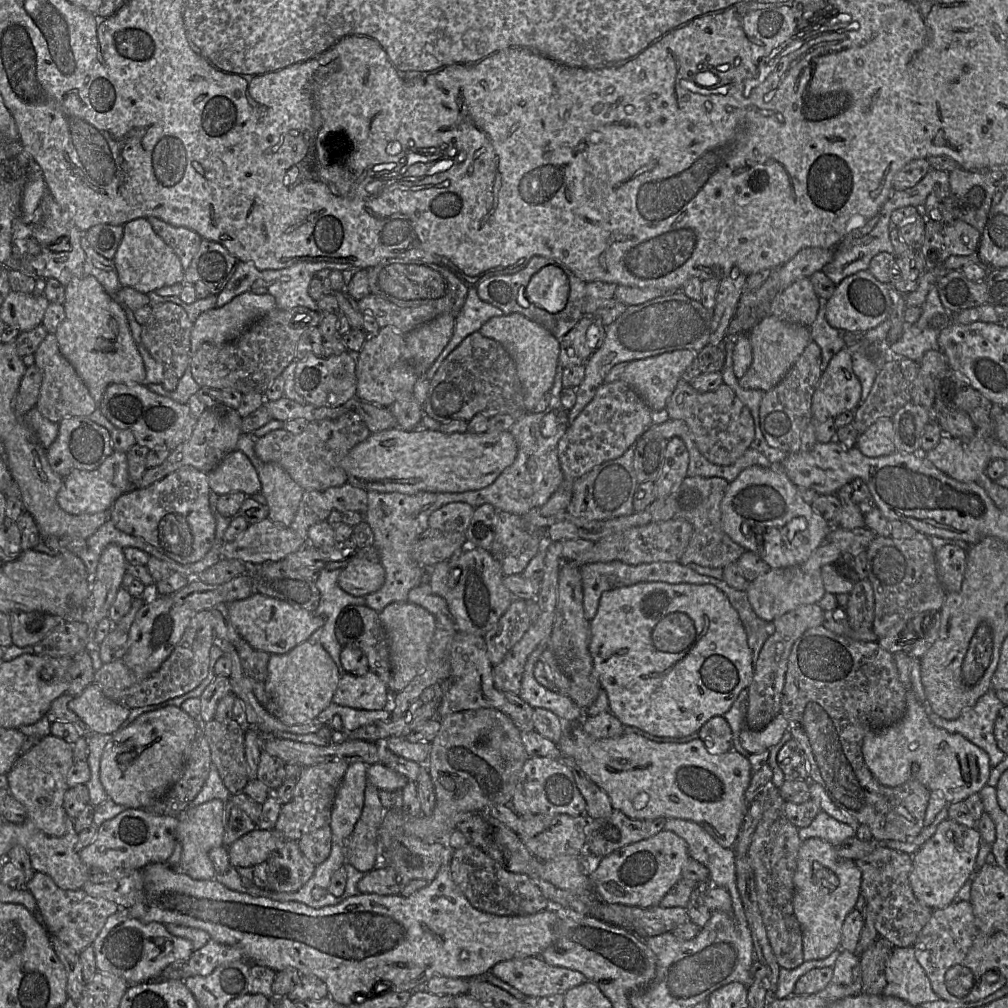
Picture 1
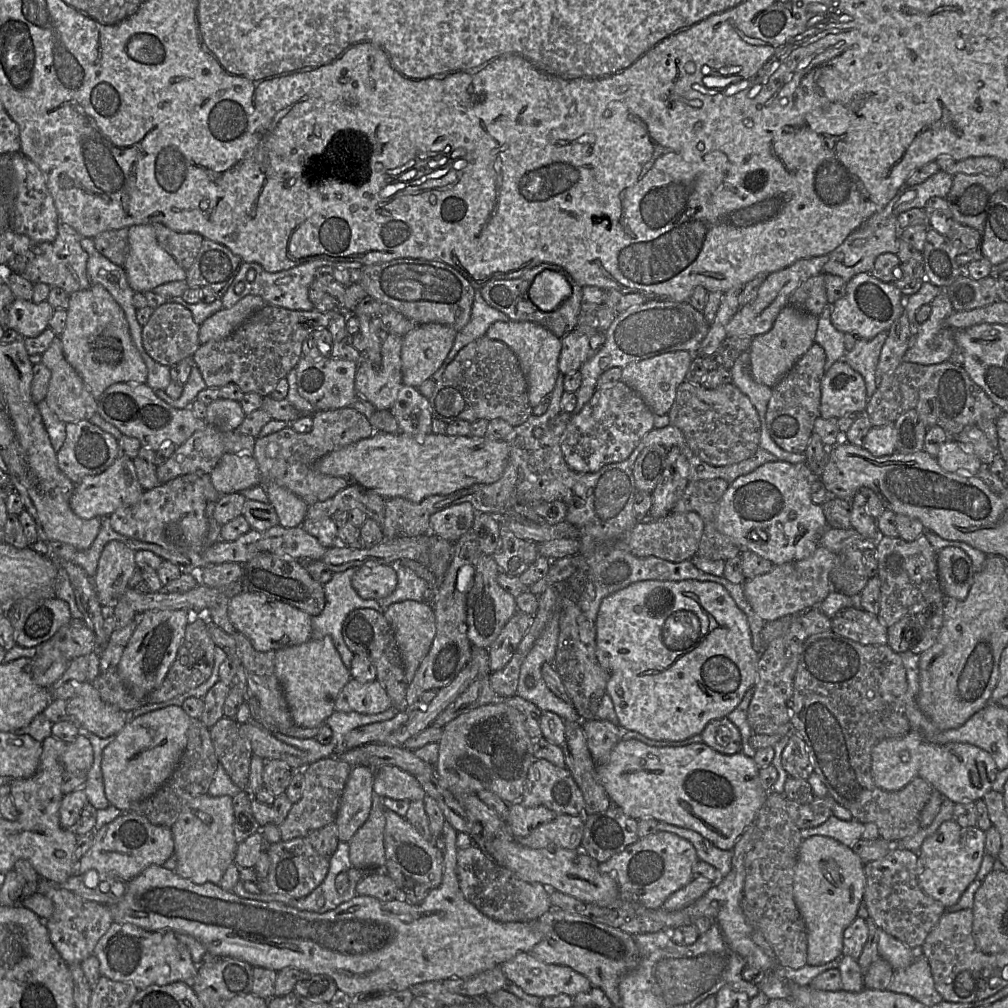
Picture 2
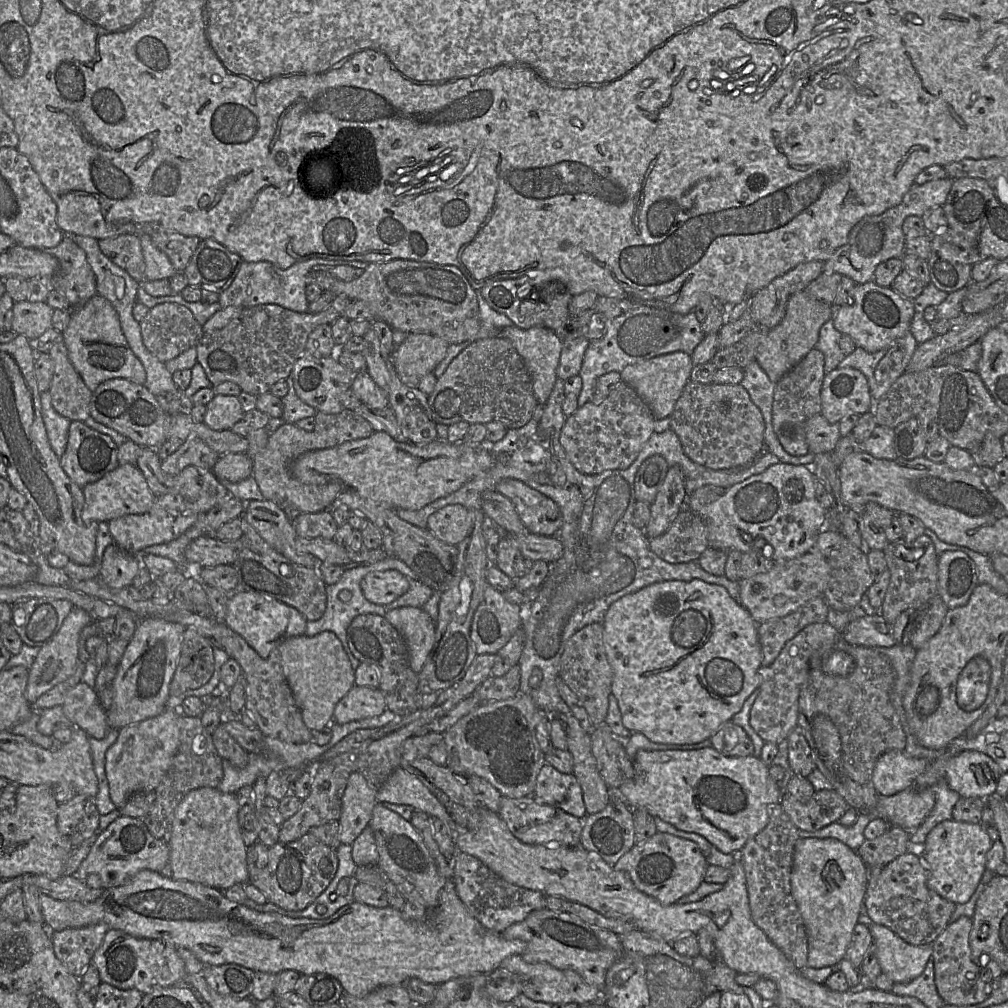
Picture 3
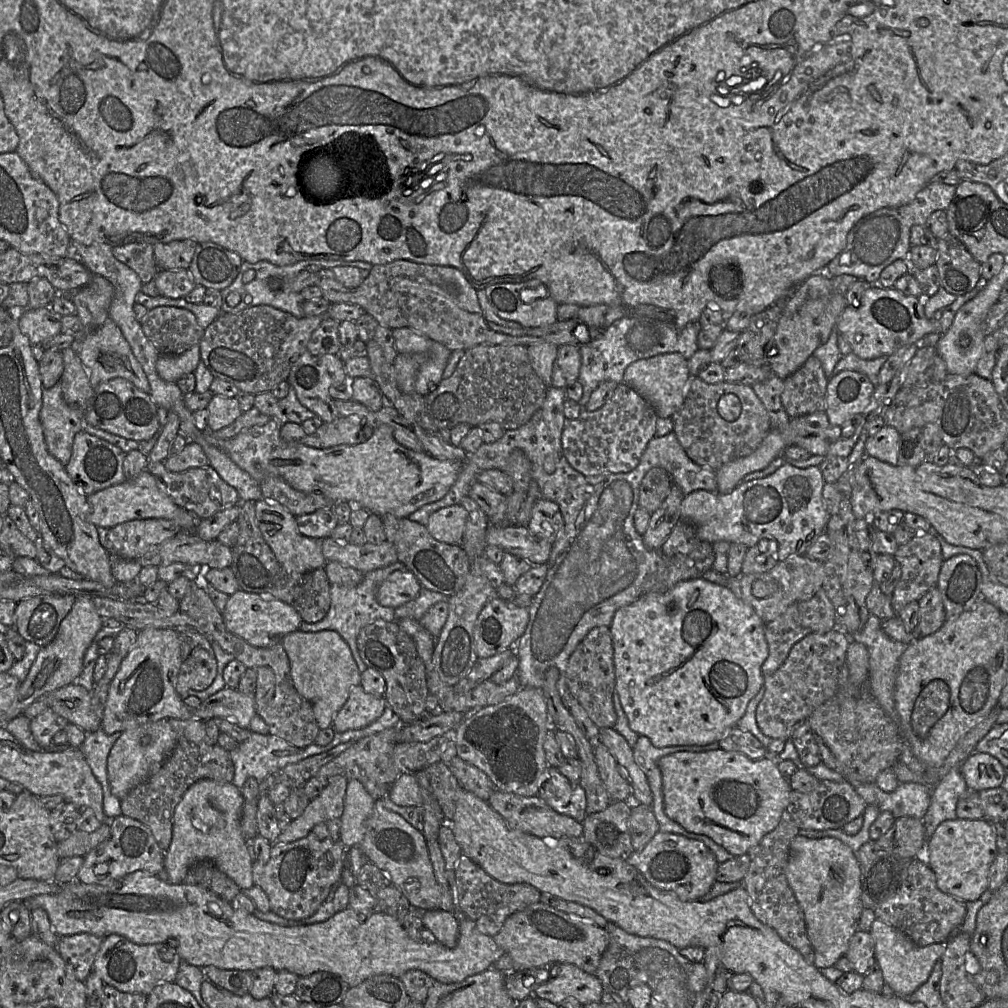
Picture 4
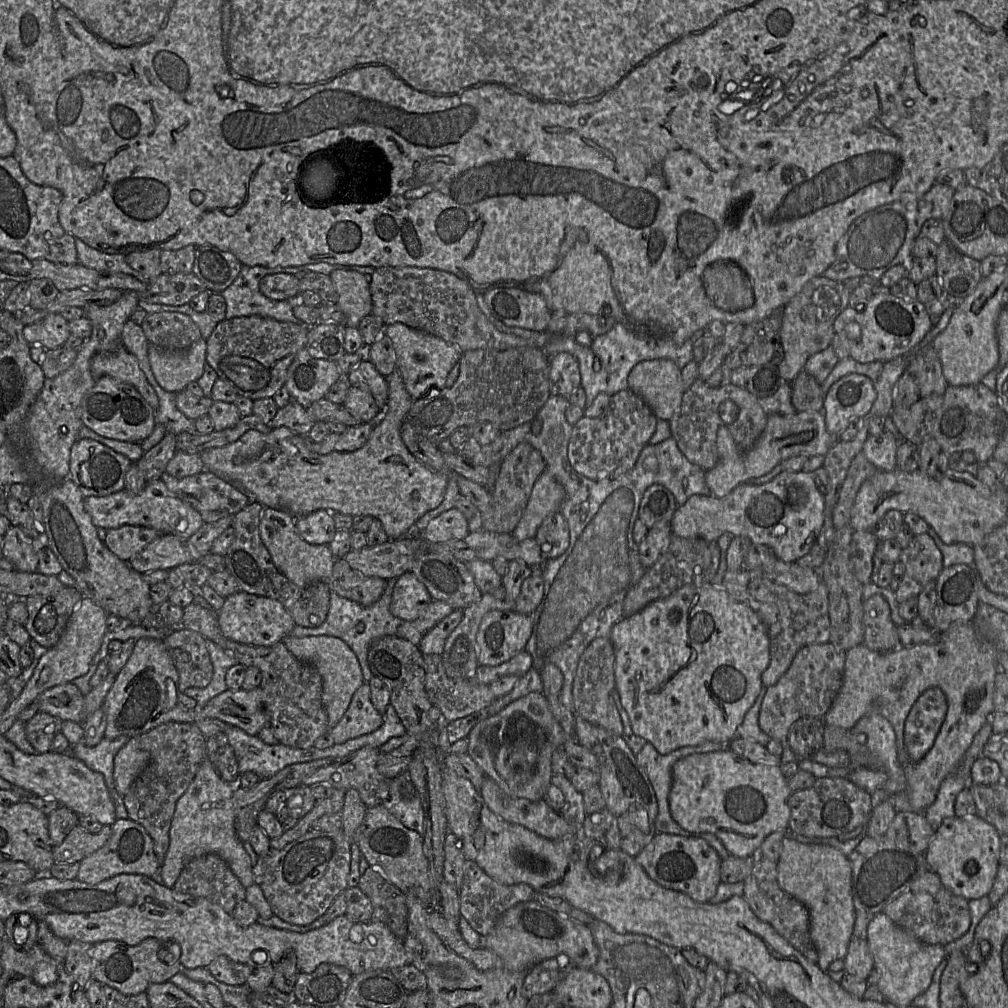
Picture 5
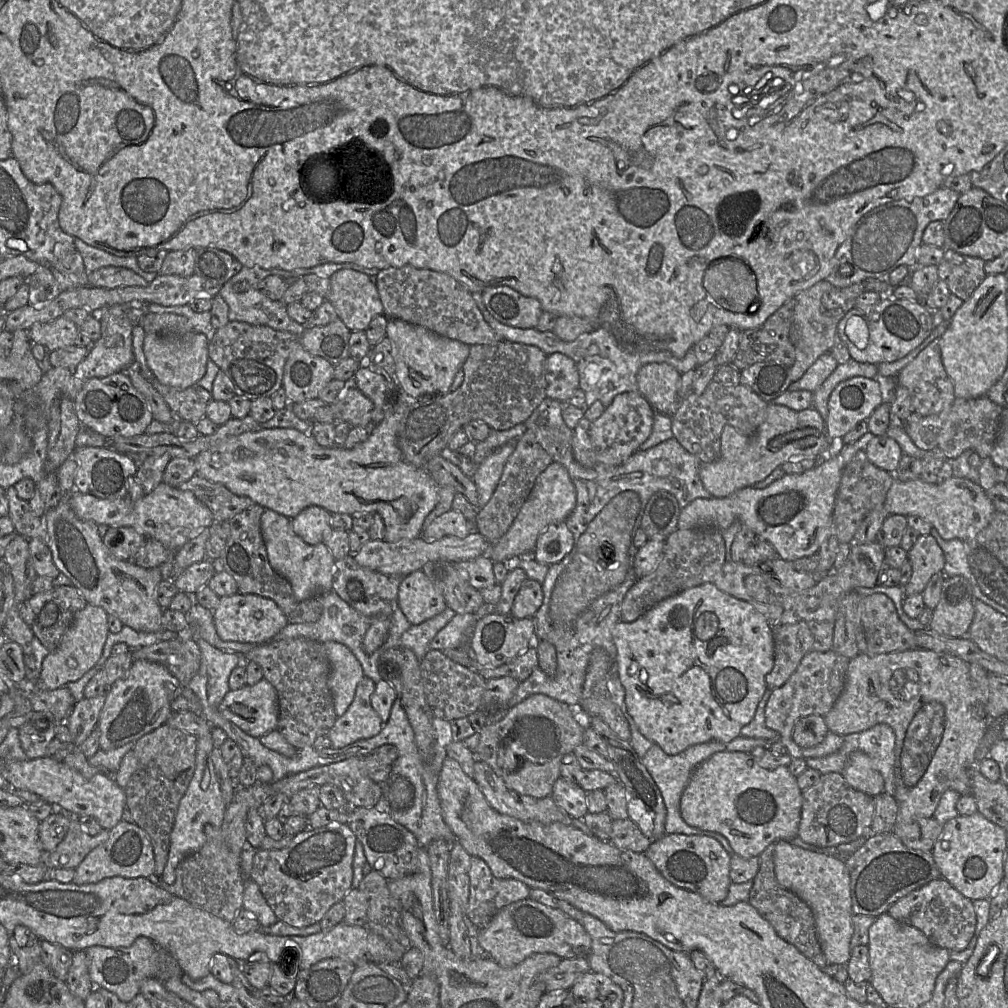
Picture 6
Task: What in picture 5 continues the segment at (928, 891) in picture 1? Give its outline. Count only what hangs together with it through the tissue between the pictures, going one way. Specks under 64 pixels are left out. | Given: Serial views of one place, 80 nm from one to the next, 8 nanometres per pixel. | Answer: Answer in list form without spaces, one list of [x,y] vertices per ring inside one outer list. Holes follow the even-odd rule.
[[[978,815],[950,817],[942,821],[925,852],[930,870],[939,875],[944,887],[967,900],[988,895],[1000,864],[1000,834]]]

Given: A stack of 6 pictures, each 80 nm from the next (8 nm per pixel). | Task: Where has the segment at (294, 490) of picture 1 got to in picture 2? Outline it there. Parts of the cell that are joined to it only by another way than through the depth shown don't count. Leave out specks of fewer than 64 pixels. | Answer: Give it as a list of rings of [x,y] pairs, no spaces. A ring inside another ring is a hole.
[[[269,485],[266,494],[278,515],[281,526],[291,528],[302,525],[308,508],[303,499],[278,485]]]

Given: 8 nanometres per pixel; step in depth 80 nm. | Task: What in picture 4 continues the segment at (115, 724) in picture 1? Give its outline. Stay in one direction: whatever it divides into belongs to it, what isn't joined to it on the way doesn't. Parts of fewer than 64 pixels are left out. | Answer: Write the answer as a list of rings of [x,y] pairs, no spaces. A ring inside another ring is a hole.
[[[70,683],[49,694],[49,707],[69,723],[85,732],[96,732],[102,728],[102,720],[91,705],[91,691],[79,684]]]

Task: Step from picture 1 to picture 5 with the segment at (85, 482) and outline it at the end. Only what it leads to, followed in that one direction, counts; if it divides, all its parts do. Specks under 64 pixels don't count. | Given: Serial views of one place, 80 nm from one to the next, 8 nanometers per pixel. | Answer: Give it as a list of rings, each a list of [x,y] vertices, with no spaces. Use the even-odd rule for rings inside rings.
[[[161,479],[147,482],[138,494],[123,489],[107,496],[86,496],[84,508],[97,528],[108,530],[126,524],[138,525],[155,529],[162,535],[175,535],[181,540],[188,540],[204,524],[200,513],[169,491]]]

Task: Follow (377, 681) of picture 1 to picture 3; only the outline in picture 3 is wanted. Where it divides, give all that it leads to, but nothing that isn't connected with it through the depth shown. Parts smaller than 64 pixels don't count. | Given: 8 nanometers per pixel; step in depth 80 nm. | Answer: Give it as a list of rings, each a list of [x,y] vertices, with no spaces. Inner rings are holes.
[[[355,685],[335,706],[333,719],[346,724],[380,716],[386,708],[385,696],[379,688]]]

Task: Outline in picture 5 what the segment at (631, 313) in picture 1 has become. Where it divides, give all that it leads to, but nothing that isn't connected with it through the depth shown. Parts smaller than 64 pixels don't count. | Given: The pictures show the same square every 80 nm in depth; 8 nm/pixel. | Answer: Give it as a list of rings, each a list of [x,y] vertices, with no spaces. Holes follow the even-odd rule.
[[[617,322],[608,332],[593,337],[589,345],[580,344],[572,337],[554,335],[542,349],[549,356],[559,352],[568,352],[576,357],[579,363],[581,387],[586,394],[586,407],[589,407],[601,392],[612,396],[629,388],[628,375],[632,368],[641,361],[669,359],[682,370],[693,360],[694,342],[695,337],[691,337],[683,344],[677,345],[669,337],[634,333],[624,324]]]

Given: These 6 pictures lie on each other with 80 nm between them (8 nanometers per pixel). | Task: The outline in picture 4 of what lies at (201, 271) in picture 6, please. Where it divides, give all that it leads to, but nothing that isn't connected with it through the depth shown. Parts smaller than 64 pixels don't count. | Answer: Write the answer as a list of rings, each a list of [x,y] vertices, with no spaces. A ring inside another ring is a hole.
[[[214,242],[198,243],[188,268],[196,286],[221,291],[237,277],[241,257]]]

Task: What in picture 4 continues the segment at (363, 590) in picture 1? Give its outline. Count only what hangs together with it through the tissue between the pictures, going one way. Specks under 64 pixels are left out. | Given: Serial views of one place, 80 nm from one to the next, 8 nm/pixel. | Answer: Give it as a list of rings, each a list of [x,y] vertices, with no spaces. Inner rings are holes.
[[[410,570],[394,571],[378,587],[377,602],[384,607],[398,608],[415,600],[422,585]]]

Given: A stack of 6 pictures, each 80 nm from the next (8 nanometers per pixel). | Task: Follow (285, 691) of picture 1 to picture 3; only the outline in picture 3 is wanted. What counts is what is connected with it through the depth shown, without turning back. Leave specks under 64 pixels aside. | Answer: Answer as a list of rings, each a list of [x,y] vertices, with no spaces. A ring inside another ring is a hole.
[[[331,631],[315,636],[294,636],[285,639],[278,649],[282,668],[302,718],[311,731],[321,731],[333,719],[337,703],[355,686],[355,670],[339,640]]]

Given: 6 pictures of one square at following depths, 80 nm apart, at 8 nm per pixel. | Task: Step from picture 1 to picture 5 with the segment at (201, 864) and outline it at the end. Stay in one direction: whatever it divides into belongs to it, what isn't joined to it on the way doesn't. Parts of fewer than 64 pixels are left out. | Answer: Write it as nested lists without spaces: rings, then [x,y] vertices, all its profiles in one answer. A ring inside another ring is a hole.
[[[205,758],[176,804],[169,833],[169,848],[160,867],[164,886],[172,888],[187,862],[205,854],[220,856],[245,888],[254,883],[250,856],[235,830],[233,793],[234,786],[224,781],[210,759]]]

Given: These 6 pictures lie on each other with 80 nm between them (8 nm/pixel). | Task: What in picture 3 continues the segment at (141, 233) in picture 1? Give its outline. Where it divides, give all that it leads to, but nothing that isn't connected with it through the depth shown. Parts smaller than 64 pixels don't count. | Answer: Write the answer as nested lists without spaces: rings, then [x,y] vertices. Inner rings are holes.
[[[149,234],[140,235],[139,240],[145,262],[146,281],[169,279],[177,273],[168,256],[153,244]]]

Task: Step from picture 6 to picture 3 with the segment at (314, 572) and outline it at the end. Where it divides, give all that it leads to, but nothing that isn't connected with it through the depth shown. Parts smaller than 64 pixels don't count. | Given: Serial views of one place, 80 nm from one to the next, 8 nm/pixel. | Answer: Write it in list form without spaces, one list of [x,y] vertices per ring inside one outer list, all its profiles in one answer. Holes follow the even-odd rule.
[[[268,500],[245,503],[247,521],[272,548],[296,564],[317,568],[319,560],[314,555],[296,550],[297,532],[283,509]]]

